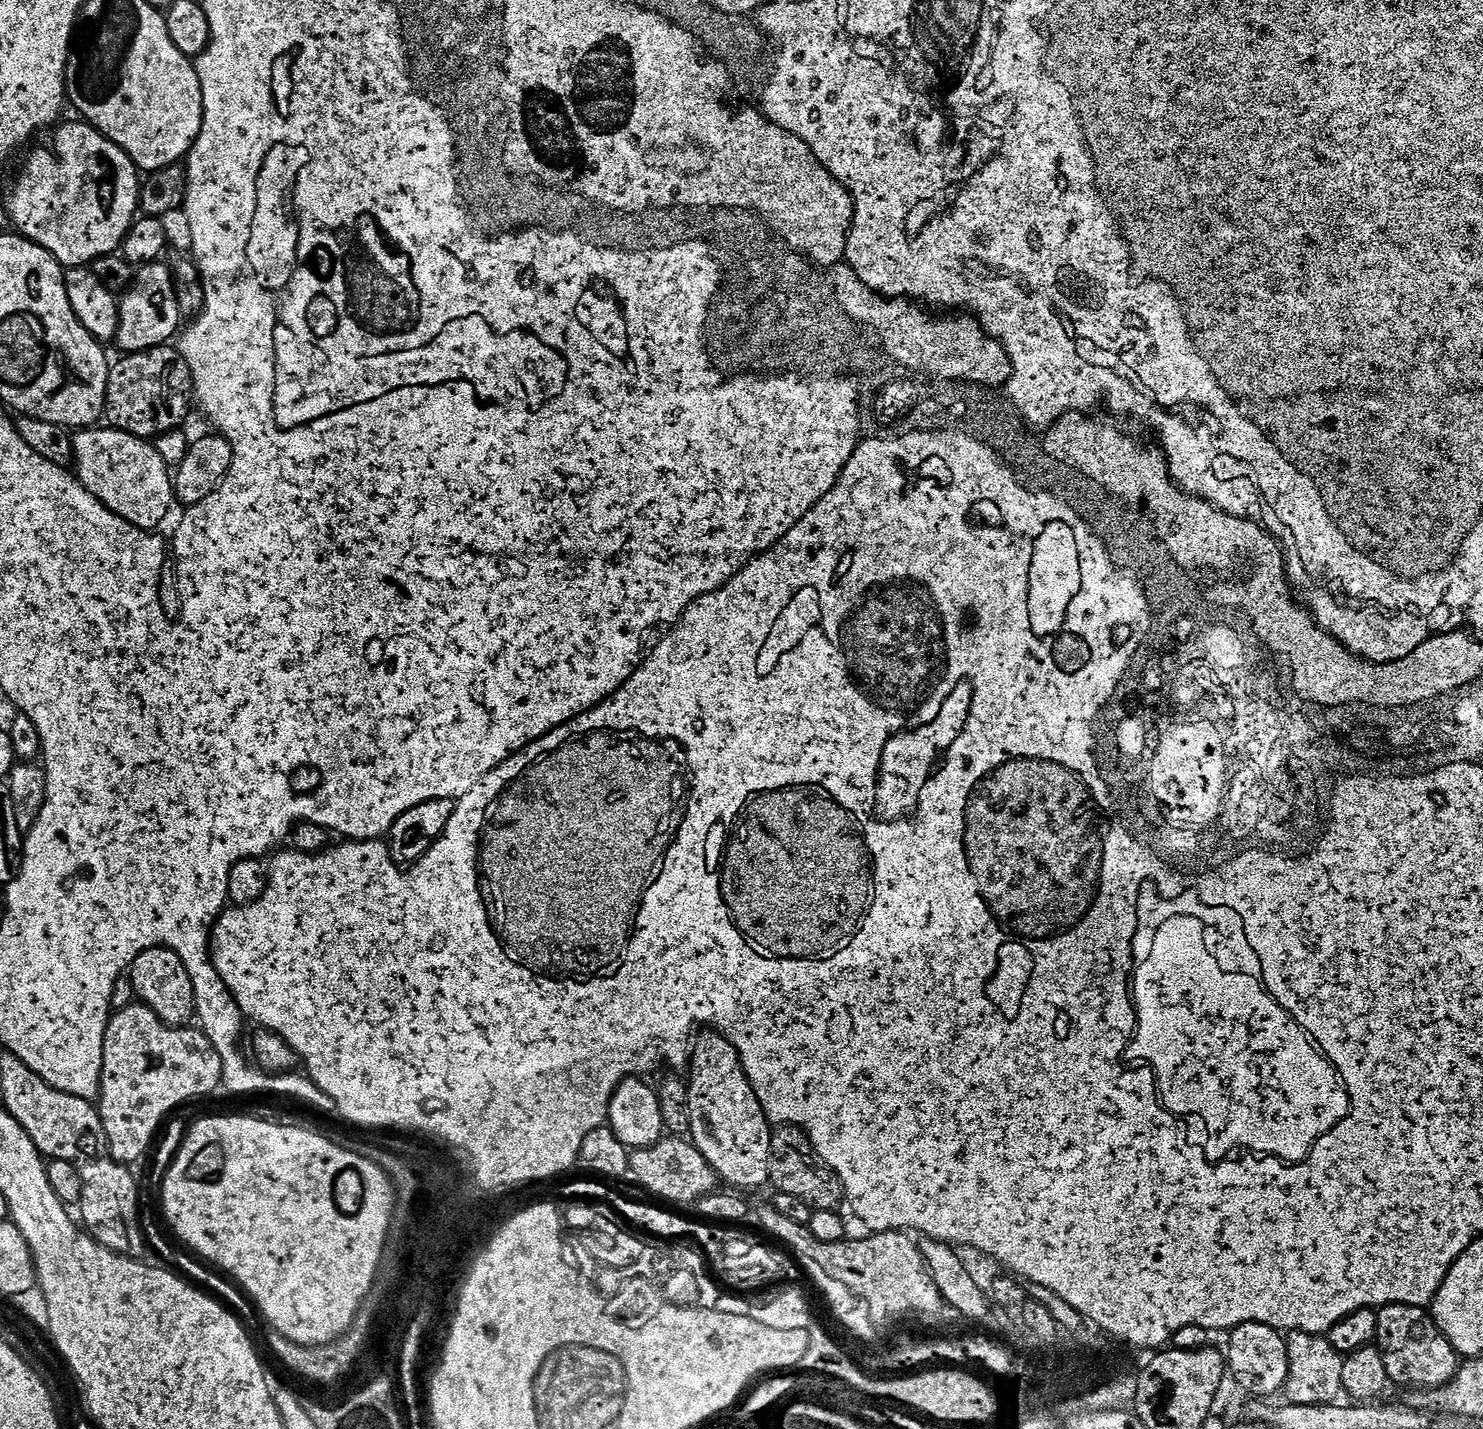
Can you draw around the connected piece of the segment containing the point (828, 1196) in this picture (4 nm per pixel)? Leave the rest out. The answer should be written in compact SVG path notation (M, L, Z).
M793 1124L777 1127L772 1134L772 1160L768 1163L770 1184L776 1192L800 1198L815 1211L835 1212L842 1204L842 1189L839 1178L821 1160L816 1147L800 1128Z

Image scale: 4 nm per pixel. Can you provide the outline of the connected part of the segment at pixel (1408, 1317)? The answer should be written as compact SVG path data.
M1387 1304L1377 1311L1376 1317L1378 1330L1374 1344L1380 1349L1386 1374L1393 1385L1405 1384L1408 1390L1436 1388L1454 1378L1462 1363L1461 1357L1433 1322L1428 1308Z

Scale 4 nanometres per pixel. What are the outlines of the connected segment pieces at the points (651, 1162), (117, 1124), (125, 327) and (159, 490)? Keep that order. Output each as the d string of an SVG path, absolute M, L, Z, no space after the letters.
M671 1134L665 1135L654 1146L637 1148L631 1153L630 1176L657 1201L667 1202L672 1206L695 1205L698 1200L713 1195L717 1191L716 1184L718 1185L716 1172L691 1139Z
M135 1002L115 1011L103 1039L103 1074L98 1107L114 1159L126 1166L135 1164L149 1148L164 1118L178 1106L221 1087L222 1060L203 1031L194 1026L170 1027L149 1007Z
M164 262L143 265L135 273L131 288L119 297L118 303L120 321L114 344L115 347L121 348L121 353L135 354L148 348L167 345L171 341L168 339L181 331L180 300L176 297L176 284L172 281L172 272Z
M93 426L77 431L72 441L74 472L85 490L134 527L159 529L159 524L174 505L174 476L155 443L140 440L111 426Z

